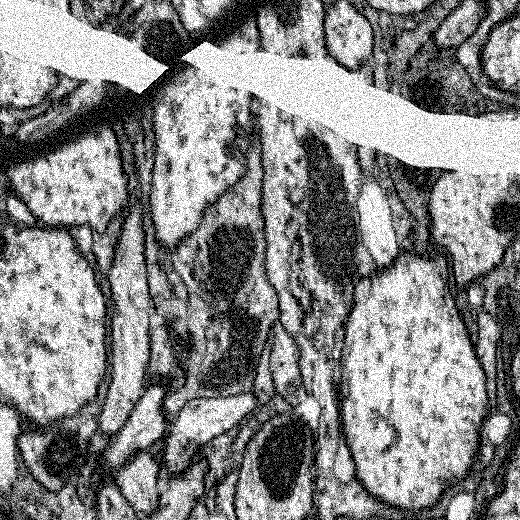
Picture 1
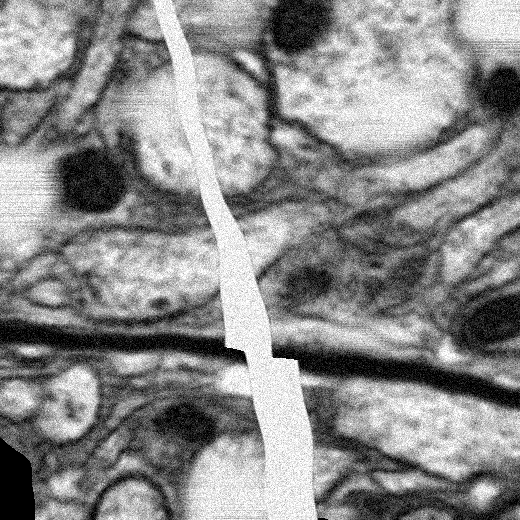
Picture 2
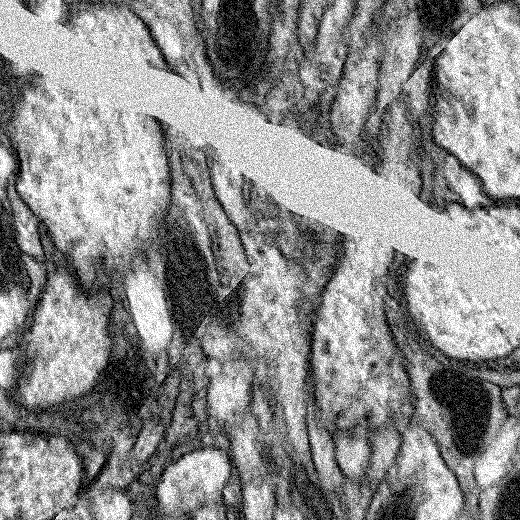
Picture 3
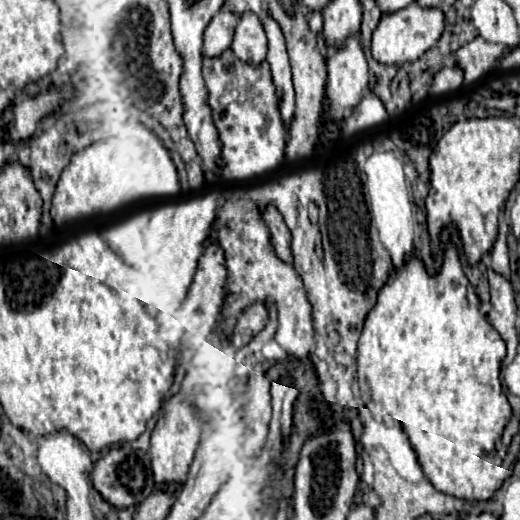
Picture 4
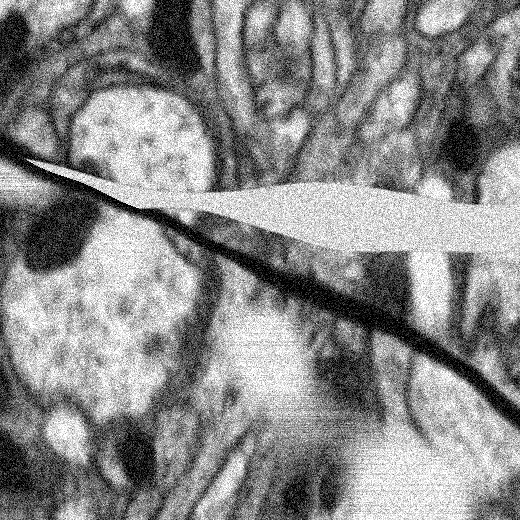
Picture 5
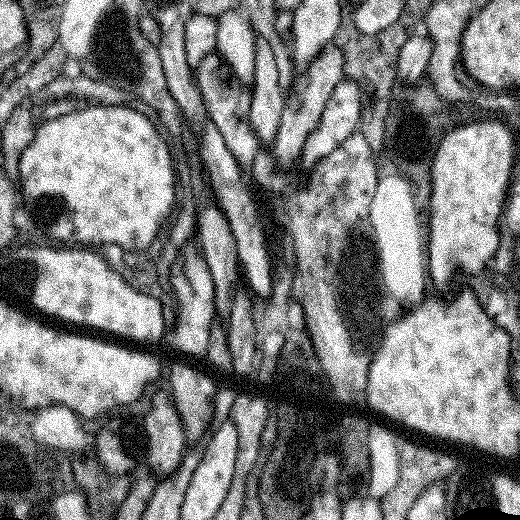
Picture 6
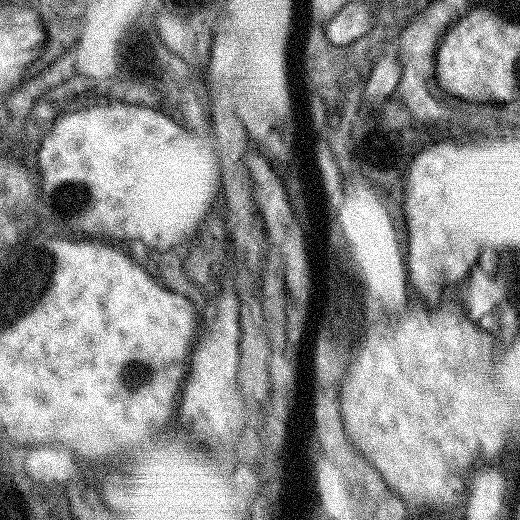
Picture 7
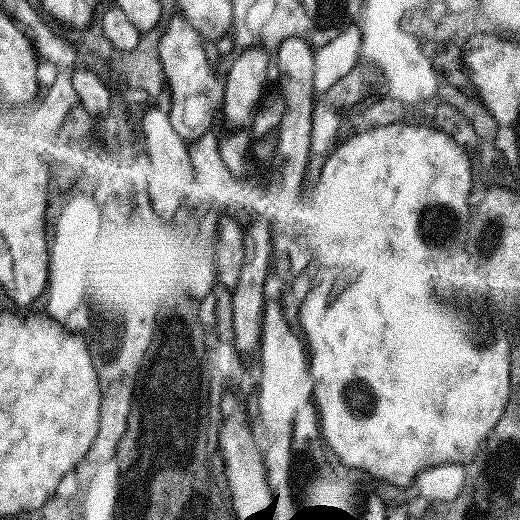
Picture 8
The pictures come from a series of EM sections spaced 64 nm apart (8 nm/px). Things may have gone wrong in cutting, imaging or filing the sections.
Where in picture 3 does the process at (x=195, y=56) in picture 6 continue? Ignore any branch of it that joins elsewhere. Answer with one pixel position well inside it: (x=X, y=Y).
(x=385, y=448)

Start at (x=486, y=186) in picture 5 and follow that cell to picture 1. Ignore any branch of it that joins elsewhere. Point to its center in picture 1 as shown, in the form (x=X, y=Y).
(x=473, y=212)

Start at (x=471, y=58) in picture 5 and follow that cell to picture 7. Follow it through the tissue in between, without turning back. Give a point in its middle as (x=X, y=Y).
(x=388, y=71)

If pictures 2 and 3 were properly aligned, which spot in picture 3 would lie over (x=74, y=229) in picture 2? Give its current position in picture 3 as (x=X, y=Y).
(x=420, y=413)

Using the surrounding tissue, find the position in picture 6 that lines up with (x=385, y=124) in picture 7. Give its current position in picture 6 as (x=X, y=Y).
(x=413, y=113)

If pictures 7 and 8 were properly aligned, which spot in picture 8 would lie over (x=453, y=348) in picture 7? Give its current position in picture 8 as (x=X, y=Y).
(x=4, y=346)

